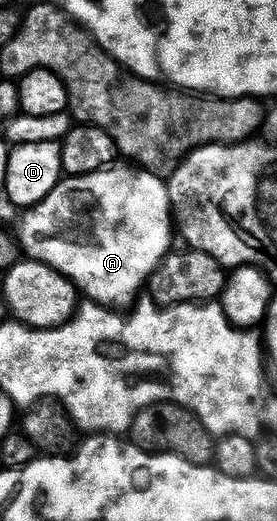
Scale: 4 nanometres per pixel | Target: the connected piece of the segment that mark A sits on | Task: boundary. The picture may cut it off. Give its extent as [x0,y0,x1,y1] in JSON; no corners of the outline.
[21,163,173,307]

